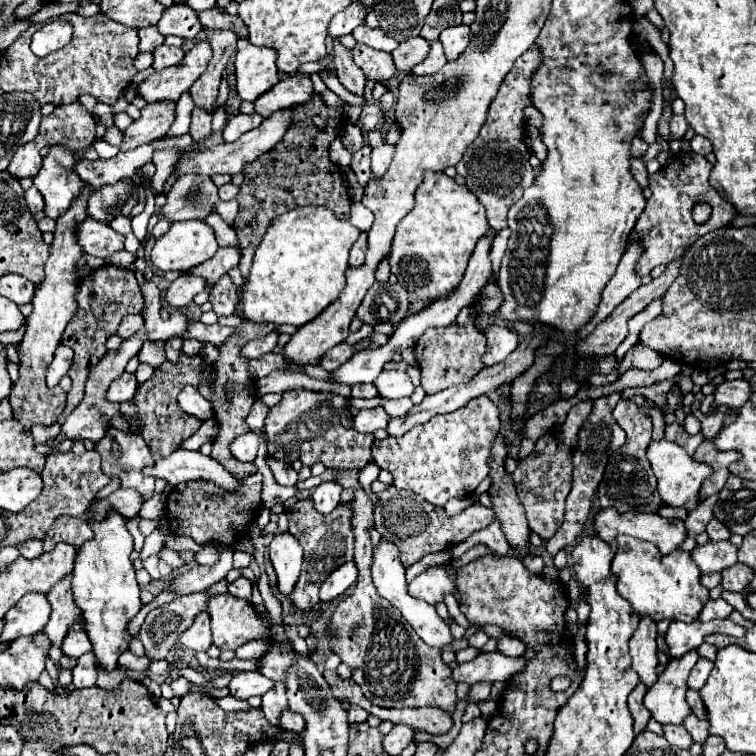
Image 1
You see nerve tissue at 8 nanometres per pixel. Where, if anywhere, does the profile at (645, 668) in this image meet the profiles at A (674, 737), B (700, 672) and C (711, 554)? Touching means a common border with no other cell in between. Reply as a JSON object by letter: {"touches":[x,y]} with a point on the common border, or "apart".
{"A":"apart","B":"apart","C":"apart"}

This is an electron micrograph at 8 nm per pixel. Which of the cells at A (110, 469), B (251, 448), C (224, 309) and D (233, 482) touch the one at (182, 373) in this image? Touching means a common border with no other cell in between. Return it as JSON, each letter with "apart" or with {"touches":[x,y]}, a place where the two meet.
{"A":{"touches":[147,445]},"B":"apart","C":"apart","D":{"touches":[168,456]}}

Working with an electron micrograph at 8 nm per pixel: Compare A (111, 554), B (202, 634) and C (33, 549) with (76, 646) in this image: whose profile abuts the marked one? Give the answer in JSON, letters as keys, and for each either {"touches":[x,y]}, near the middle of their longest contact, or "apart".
{"A":{"touches":[88,637]},"B":"apart","C":"apart"}

